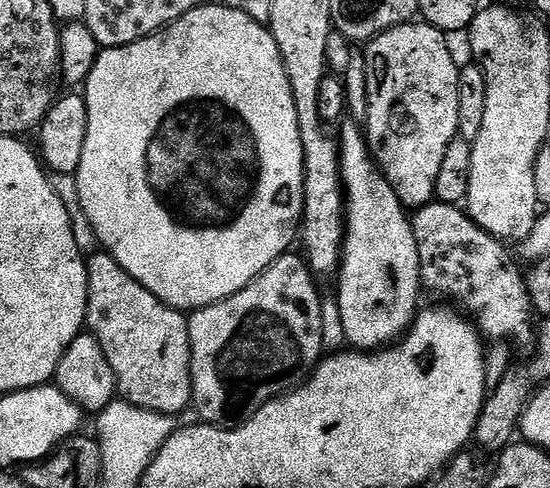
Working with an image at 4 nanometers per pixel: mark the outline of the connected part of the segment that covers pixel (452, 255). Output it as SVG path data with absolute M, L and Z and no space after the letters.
M433 202L425 206L425 208L417 208L411 213L412 229L414 230L414 242L418 242L418 258L420 259L420 282L425 289L428 288L436 296L441 296L441 301L447 302L449 305L455 306L463 315L469 317L473 324L476 325L481 337L485 341L491 340L513 340L516 344L524 344L533 339L534 336L534 313L532 311L532 303L528 297L528 285L526 283L525 273L520 273L518 265L512 261L512 256L507 252L505 245L496 237L491 236L486 230L482 230L468 215L467 211L461 210L454 204L442 204Z

